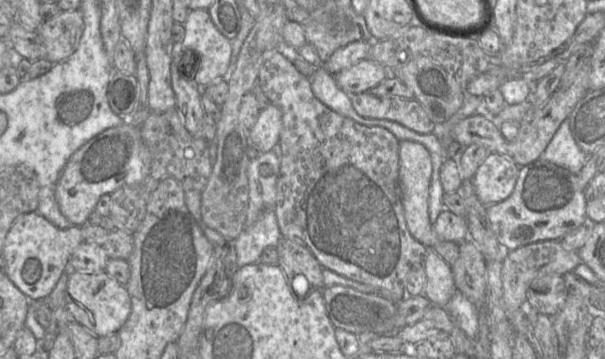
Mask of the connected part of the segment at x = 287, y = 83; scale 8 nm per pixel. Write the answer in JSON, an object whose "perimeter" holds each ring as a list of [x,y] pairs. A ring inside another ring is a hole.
{"perimeter":[[[278,51],[271,53],[262,64],[257,83],[270,102],[276,105],[282,112],[282,128],[279,140],[282,156],[280,158],[280,171],[276,184],[276,202],[273,206],[282,237],[307,246],[323,268],[332,270],[351,280],[388,290],[390,292],[388,299],[400,302],[407,296],[407,274],[413,268],[417,268],[421,264],[424,265],[424,259],[428,249],[430,249],[412,236],[406,224],[399,182],[400,141],[386,128],[359,124],[351,118],[340,115],[325,106],[314,96],[310,78],[300,73],[294,64]]]}

